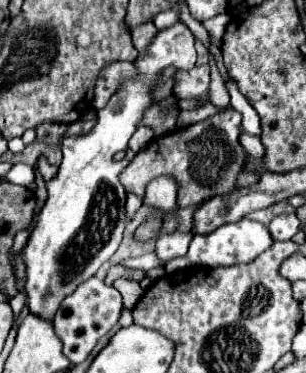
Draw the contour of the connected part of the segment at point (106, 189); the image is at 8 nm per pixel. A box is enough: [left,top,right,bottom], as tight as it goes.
[23,21,197,321]

